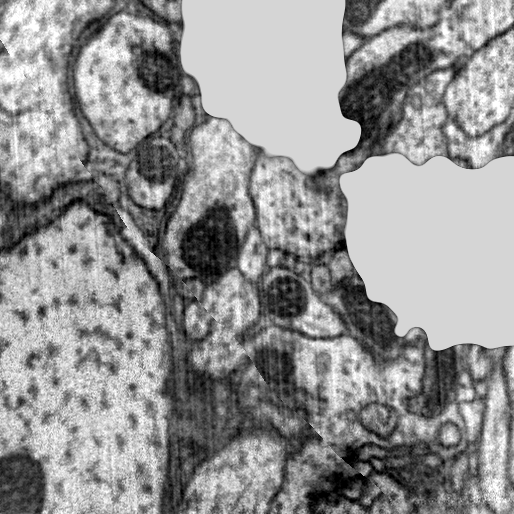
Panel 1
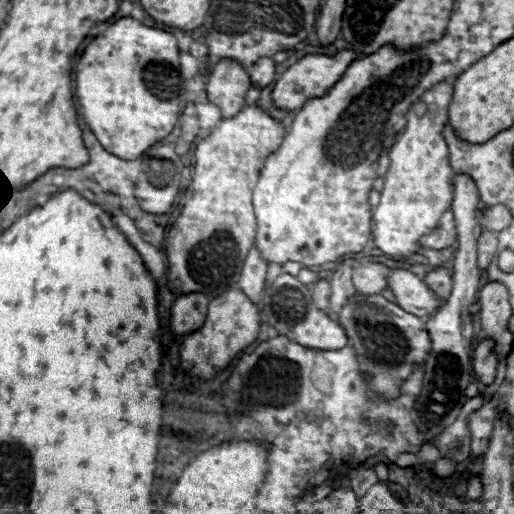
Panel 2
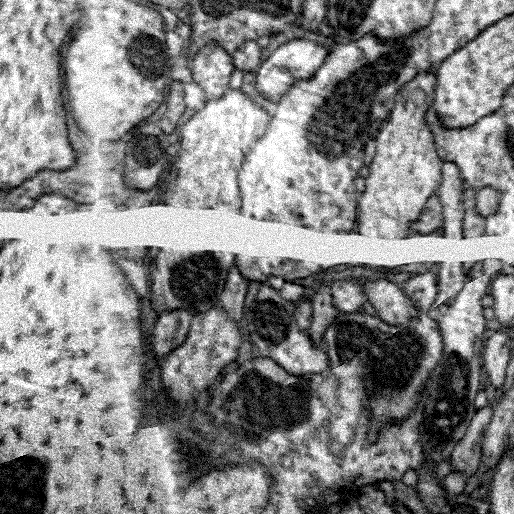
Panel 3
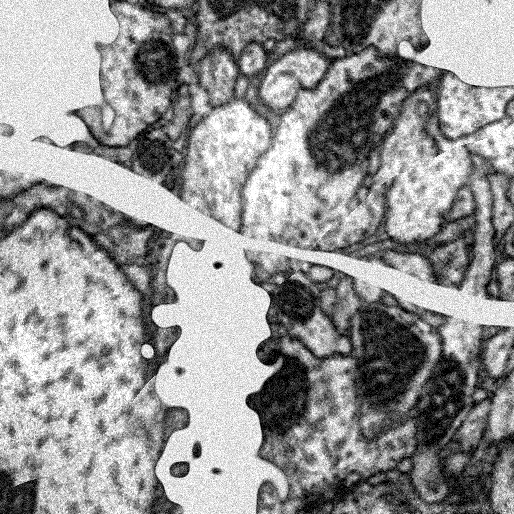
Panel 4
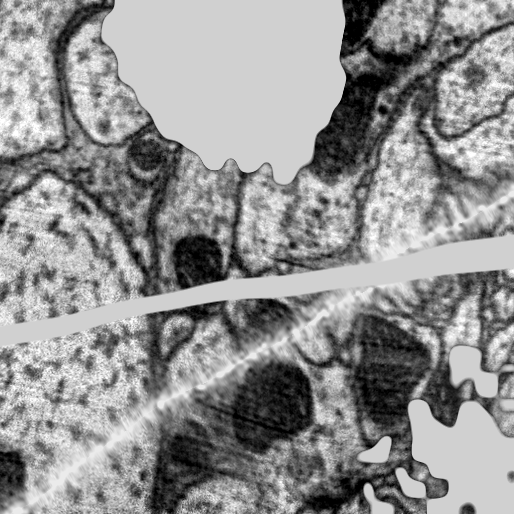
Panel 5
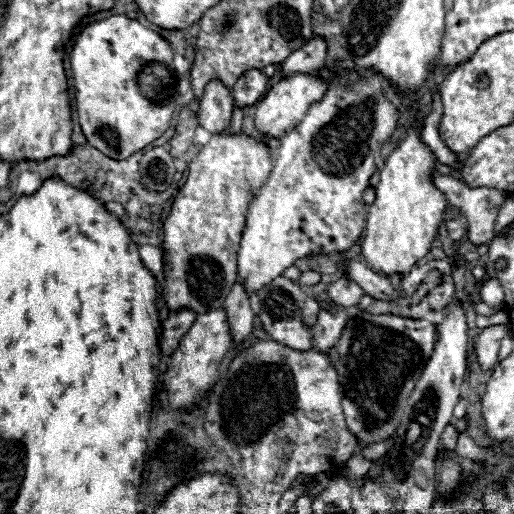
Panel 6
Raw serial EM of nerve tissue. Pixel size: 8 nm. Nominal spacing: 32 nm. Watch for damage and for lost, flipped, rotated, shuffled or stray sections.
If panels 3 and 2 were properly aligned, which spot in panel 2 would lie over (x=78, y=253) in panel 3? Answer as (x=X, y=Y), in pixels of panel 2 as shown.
(x=90, y=221)

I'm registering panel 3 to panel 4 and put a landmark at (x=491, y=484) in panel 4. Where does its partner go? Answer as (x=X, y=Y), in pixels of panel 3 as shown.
(x=491, y=501)

